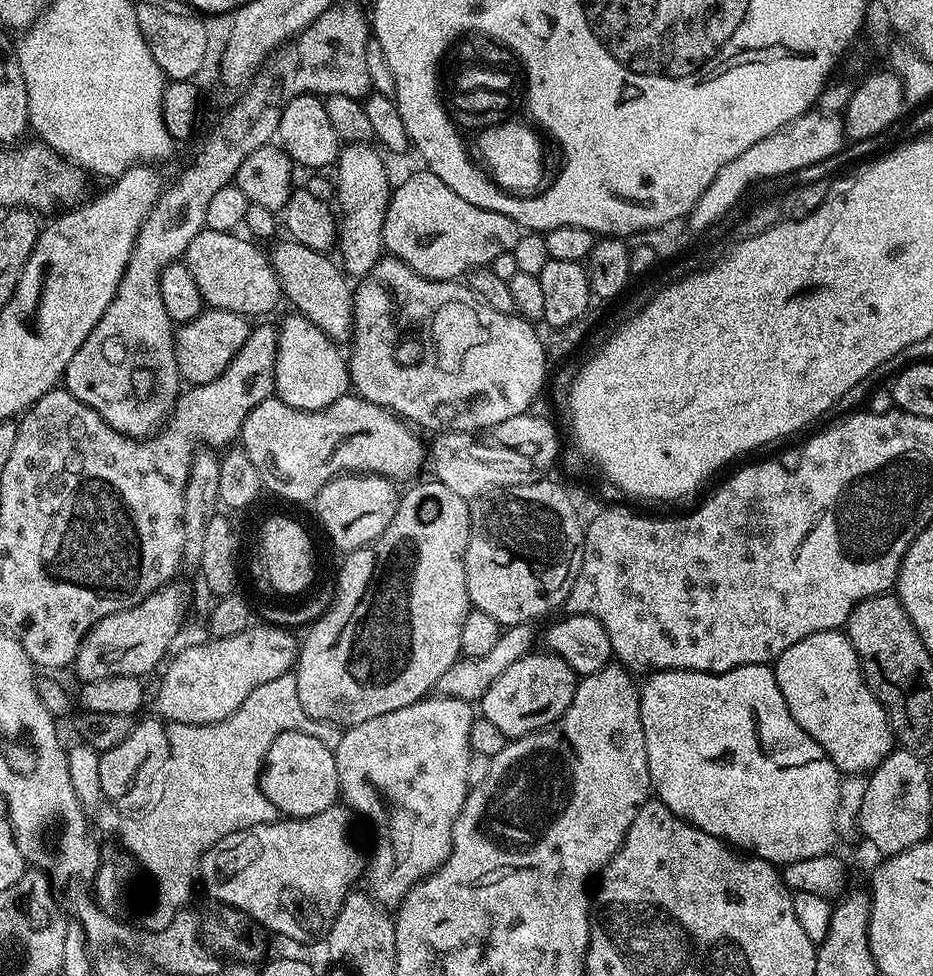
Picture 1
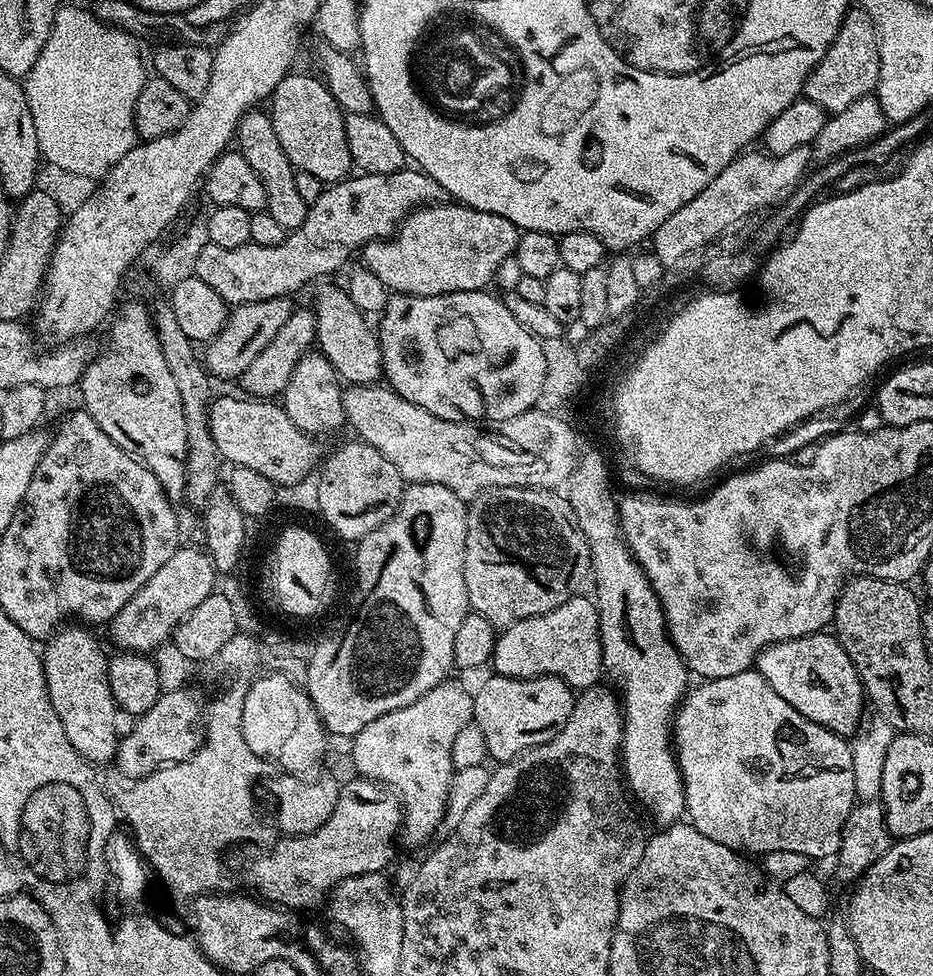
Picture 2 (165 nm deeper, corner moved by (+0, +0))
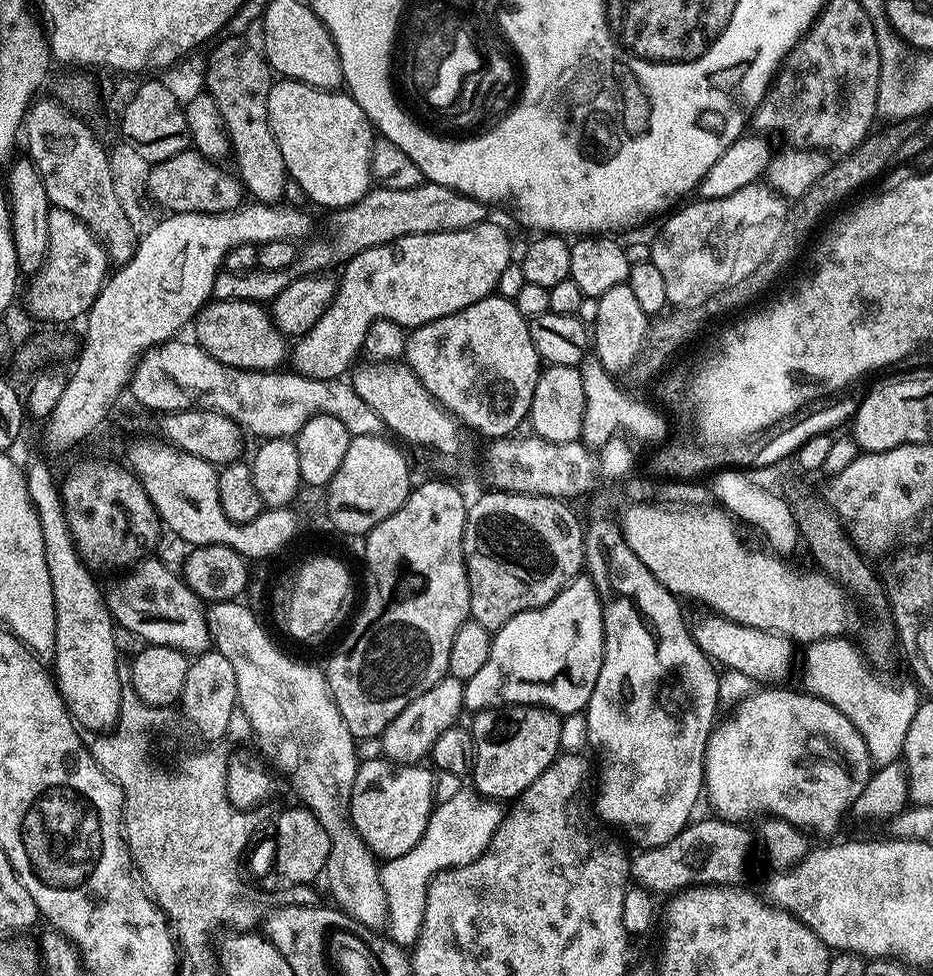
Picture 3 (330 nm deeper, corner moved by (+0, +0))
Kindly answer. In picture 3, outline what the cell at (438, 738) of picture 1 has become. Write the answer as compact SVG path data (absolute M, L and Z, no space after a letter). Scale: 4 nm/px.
M447 675L443 680L439 680L426 694L414 698L398 718L394 718L388 723L382 733L384 741L383 755L387 759L398 764L420 764L421 761L431 753L434 742L446 730L457 727L460 712L465 711L464 707L464 681Z

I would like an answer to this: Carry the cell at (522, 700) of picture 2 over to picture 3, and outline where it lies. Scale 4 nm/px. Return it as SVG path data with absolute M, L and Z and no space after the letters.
M509 704L503 710L499 707L475 713L476 721L470 724L470 731L476 743L476 762L472 765L470 780L473 780L475 791L497 802L511 802L520 796L548 767L556 760L561 751L560 739L564 736L562 717L559 712L542 708L538 704Z

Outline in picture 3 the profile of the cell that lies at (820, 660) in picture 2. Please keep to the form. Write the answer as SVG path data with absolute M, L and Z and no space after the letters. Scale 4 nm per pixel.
M711 618L696 628L691 629L696 645L708 656L708 659L725 669L746 674L749 682L760 686L776 686L781 683L783 676L792 672L792 648L794 642L789 636L777 632L767 632L761 628L751 628L745 624L736 624L733 620Z

